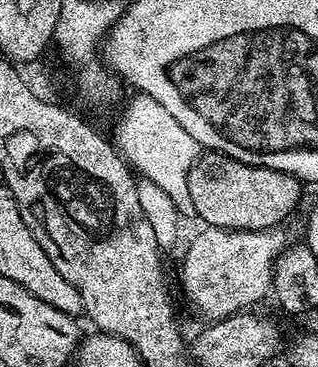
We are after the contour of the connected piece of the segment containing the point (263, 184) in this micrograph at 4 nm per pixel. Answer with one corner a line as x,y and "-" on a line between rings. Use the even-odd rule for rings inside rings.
215,151
201,152
190,167
189,193
195,216
213,229
275,229
296,209
302,182
282,171
247,165

